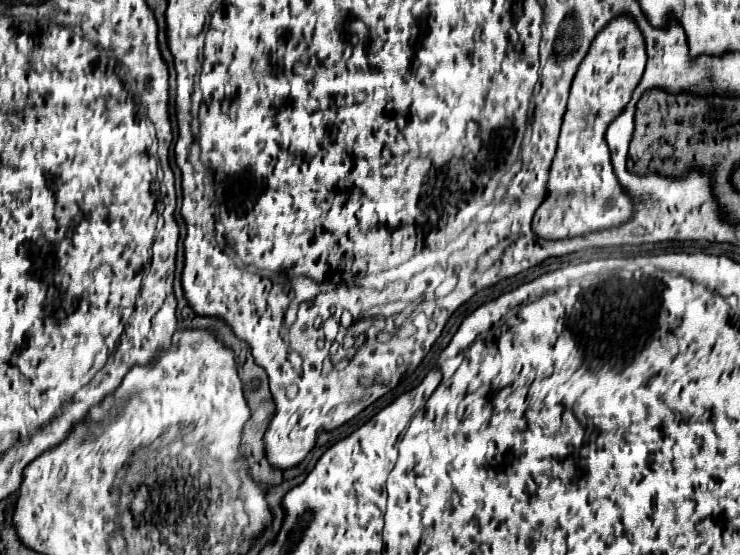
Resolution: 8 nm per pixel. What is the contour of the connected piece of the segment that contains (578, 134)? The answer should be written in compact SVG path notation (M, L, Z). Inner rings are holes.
M629 16L615 18L593 40L571 86L557 152L549 168L547 196L533 216L537 236L545 240L579 236L623 224L633 214L633 204L613 174L605 132L631 100L643 76L645 60L645 40Z

